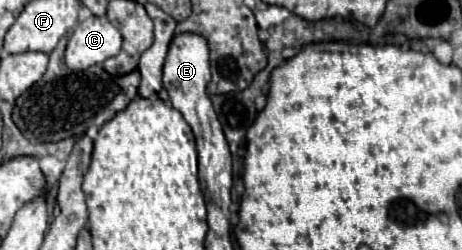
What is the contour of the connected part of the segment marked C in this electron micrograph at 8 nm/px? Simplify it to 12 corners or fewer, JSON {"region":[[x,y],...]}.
{"region":[[105,16],[79,22],[67,42],[73,72],[121,50],[121,34]]}

